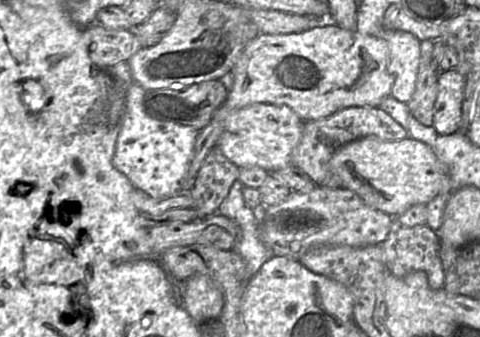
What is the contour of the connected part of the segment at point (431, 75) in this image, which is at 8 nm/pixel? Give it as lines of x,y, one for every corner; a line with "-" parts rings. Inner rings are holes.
433,40
421,41
421,57
415,91
408,101
410,113
423,125
433,126
439,73
431,66

